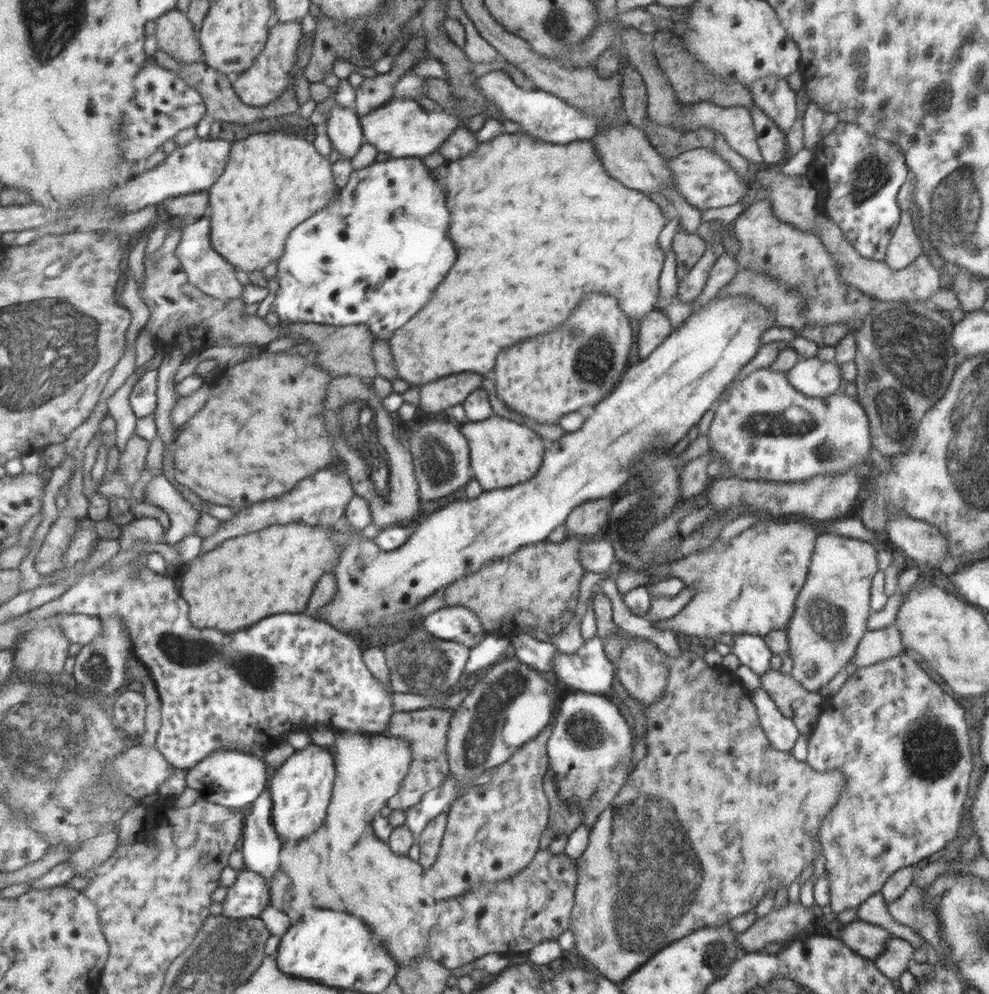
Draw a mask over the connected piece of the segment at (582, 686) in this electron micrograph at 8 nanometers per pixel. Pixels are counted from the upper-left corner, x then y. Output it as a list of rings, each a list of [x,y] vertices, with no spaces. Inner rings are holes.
[[[596,635],[585,641],[576,654],[558,652],[554,662],[554,679],[564,686],[591,694],[608,696],[613,691],[616,665],[603,650],[604,642]]]

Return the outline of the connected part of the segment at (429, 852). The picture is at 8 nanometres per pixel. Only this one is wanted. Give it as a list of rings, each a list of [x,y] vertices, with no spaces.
[[[448,813],[440,814],[436,819],[429,822],[417,841],[420,847],[419,861],[424,866],[425,870],[436,863],[436,858],[442,849],[447,823]]]

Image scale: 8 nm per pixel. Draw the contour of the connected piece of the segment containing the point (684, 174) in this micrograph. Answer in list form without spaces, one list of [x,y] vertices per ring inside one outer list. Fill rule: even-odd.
[[[697,148],[671,157],[667,160],[667,170],[674,178],[673,190],[679,192],[685,202],[701,211],[735,204],[745,196],[749,186],[748,177],[738,176],[735,169],[708,148]]]

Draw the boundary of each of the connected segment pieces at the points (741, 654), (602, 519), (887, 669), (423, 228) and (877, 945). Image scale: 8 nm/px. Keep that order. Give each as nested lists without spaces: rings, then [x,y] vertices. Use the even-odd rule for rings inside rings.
[[[751,634],[733,636],[730,653],[738,658],[740,665],[747,666],[758,677],[770,669],[769,657],[771,652],[761,637]]]
[[[611,497],[589,501],[573,510],[571,518],[567,520],[567,532],[582,536],[600,534],[611,521],[613,500]]]
[[[905,652],[879,660],[869,666],[856,668],[855,672],[846,678],[837,693],[833,696],[826,696],[821,712],[816,718],[815,728],[811,734],[808,734],[807,744],[807,755],[804,761],[814,771],[821,773],[838,770],[843,775],[843,779],[847,779],[842,792],[838,794],[837,804],[823,818],[821,828],[818,830],[819,844],[822,846],[822,855],[825,857],[824,871],[828,874],[829,881],[828,905],[834,913],[838,914],[849,908],[857,908],[866,898],[880,892],[881,886],[889,875],[899,868],[911,866],[911,864],[931,856],[933,852],[941,850],[947,840],[951,840],[955,836],[957,822],[963,814],[963,802],[969,800],[965,798],[965,794],[967,794],[967,782],[969,782],[971,768],[973,768],[963,708],[951,696],[947,696],[939,684],[929,680],[929,676],[909,656],[905,656]]]
[[[421,157],[391,158],[388,161],[373,163],[372,166],[353,171],[350,181],[339,190],[339,194],[331,200],[325,208],[315,214],[314,217],[301,222],[295,230],[291,230],[285,252],[281,258],[277,258],[275,279],[279,283],[275,290],[275,297],[270,305],[269,312],[274,312],[279,321],[288,323],[314,322],[316,324],[328,324],[341,327],[349,325],[364,324],[370,326],[371,332],[376,339],[390,339],[399,328],[403,328],[423,306],[429,304],[433,298],[435,288],[443,282],[443,278],[449,274],[449,270],[455,266],[459,252],[451,238],[447,238],[447,232],[451,228],[451,214],[447,206],[447,195],[445,185],[434,175],[433,170],[425,166]]]
[[[851,921],[841,927],[833,926],[832,935],[846,947],[871,961],[886,948],[886,941],[891,937],[890,931],[863,921]]]

